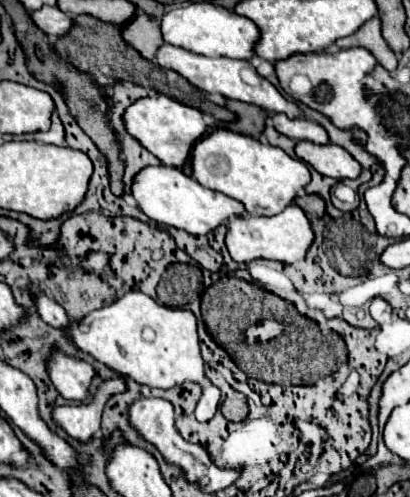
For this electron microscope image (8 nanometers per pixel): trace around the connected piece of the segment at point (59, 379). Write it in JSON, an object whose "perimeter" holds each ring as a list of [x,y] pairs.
{"perimeter":[[[53,351],[49,359],[49,375],[65,399],[85,401],[89,395],[89,385],[95,377],[95,369],[85,361],[67,357],[61,351]]]}

